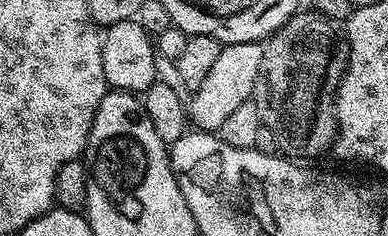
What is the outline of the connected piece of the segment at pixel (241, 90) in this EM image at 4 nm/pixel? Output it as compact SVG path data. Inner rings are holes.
M245 42L244 44L223 45L220 56L208 68L208 76L196 88L190 96L188 103L188 118L194 122L199 131L217 132L220 124L231 114L239 104L251 101L256 76L260 72L260 60L262 59L262 42Z

